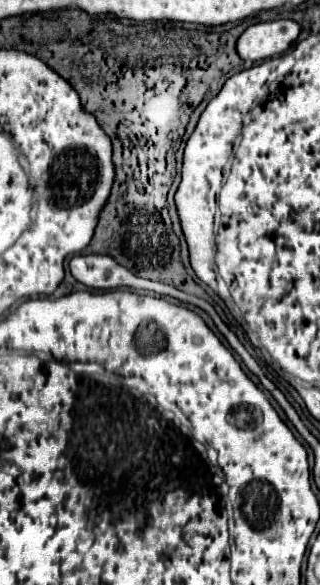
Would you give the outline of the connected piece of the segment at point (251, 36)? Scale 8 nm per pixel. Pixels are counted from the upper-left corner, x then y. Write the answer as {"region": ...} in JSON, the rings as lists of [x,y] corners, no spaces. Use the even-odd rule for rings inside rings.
{"region":[[[277,19],[255,23],[245,29],[237,41],[237,53],[241,59],[255,63],[267,57],[285,53],[299,37],[301,25],[291,19]]]}

